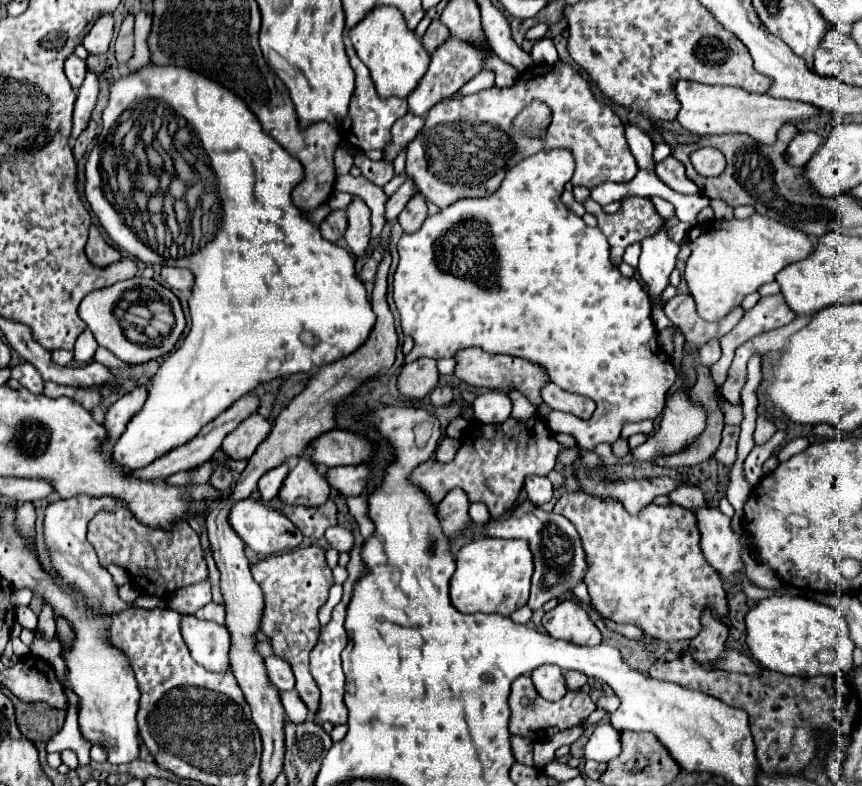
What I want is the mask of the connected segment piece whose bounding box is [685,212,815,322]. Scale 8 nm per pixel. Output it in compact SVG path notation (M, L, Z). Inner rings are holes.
M757 212L747 220L713 220L697 224L689 230L687 244L693 252L687 260L685 280L691 296L695 298L697 314L705 322L723 320L747 294L757 292L757 288L767 282L773 282L777 272L797 260L809 258L815 250L805 232Z

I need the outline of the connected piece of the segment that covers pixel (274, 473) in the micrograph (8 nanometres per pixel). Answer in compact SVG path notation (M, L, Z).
M281 464L281 466L269 470L265 476L261 476L259 490L261 490L261 500L263 502L271 502L273 498L277 498L277 492L279 492L283 480L287 478L287 474L289 474L289 466Z

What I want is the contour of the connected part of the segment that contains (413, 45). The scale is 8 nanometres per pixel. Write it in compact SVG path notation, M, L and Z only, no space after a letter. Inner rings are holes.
M375 8L375 12L369 12L369 16L365 16L365 20L357 24L357 28L349 30L349 36L357 56L371 70L373 84L381 98L407 98L429 68L429 52L421 46L415 32L407 28L405 18L401 16L401 12L397 12L397 8Z

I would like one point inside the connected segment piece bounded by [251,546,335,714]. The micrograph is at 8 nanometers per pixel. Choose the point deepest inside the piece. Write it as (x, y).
(295, 584)

